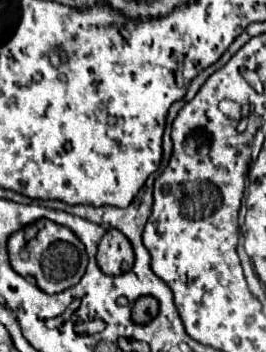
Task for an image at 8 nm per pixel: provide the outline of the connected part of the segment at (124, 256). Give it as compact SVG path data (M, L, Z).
M109 229L99 243L97 263L105 275L121 275L133 267L135 255L129 239L117 231Z

